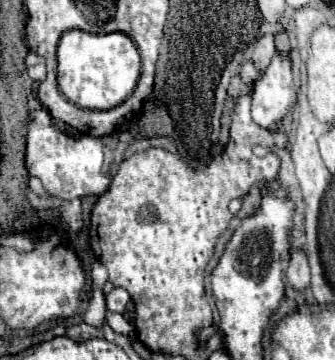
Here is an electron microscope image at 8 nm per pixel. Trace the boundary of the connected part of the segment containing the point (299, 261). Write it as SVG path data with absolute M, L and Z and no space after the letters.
M291 249L291 263L289 263L289 269L287 269L287 281L299 293L303 293L309 287L307 255L297 251L297 249Z

